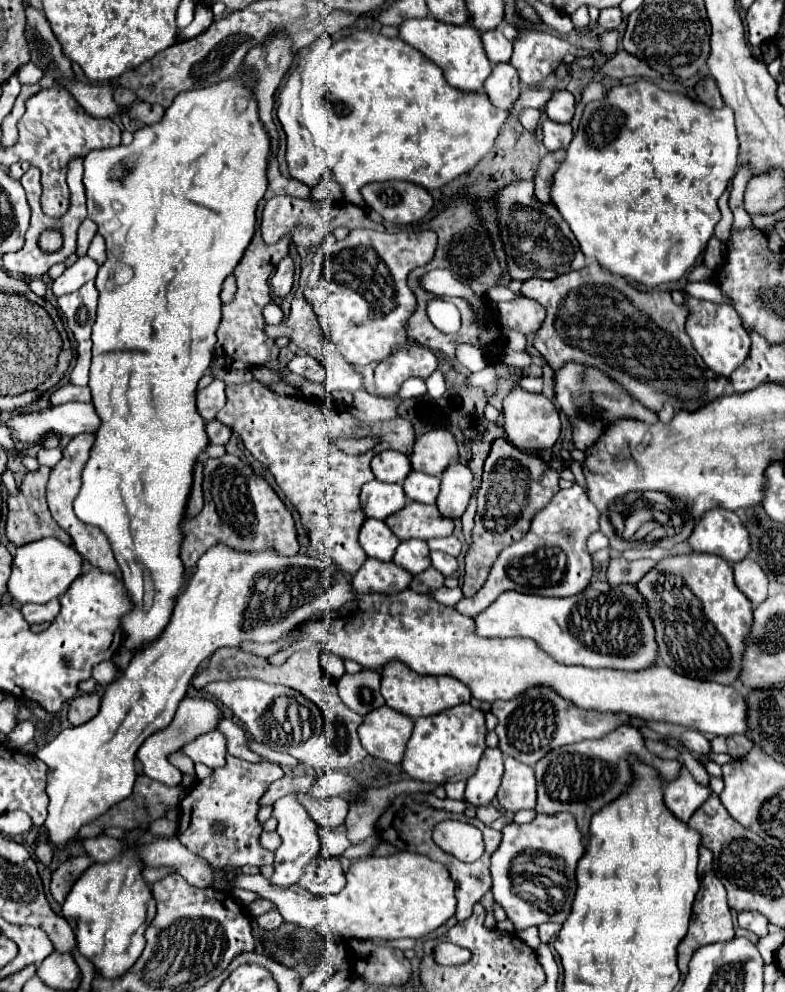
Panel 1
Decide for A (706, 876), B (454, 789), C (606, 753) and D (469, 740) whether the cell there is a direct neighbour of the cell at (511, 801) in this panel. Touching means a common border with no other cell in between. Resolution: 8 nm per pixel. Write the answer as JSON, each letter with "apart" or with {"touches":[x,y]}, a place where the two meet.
{"A":"apart","B":"apart","C":{"touches":[534,773]},"D":"apart"}

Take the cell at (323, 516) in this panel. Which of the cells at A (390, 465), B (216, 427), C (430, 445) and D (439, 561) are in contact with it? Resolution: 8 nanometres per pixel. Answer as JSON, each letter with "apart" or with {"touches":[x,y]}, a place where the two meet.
{"A":{"touches":[382,451]},"B":{"touches":[224,424]},"C":{"touches":[412,446]},"D":"apart"}

